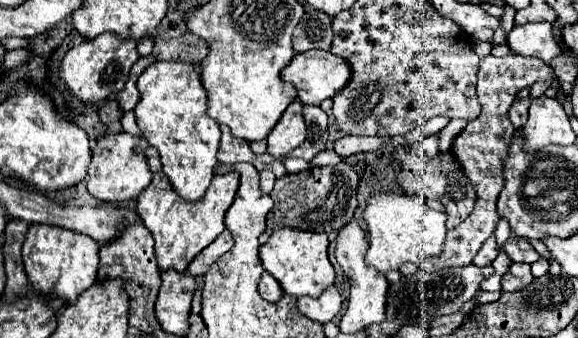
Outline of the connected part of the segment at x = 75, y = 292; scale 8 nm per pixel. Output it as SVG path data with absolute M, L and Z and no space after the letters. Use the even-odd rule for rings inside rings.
M35 223L29 227L23 243L25 273L35 291L39 291L41 295L59 297L65 305L73 305L77 303L79 295L85 289L89 289L97 279L97 267L99 267L97 251L99 243L81 233Z

